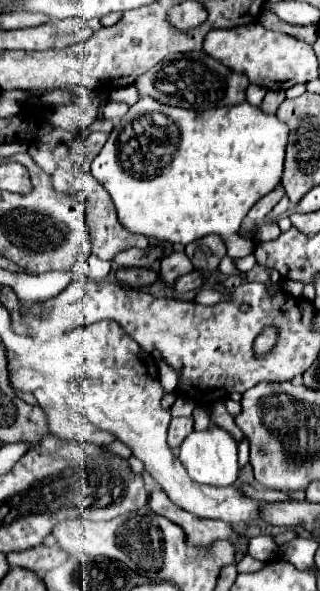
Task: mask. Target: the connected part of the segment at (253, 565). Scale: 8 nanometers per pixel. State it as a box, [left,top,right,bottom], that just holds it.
[237,555,263,573]

